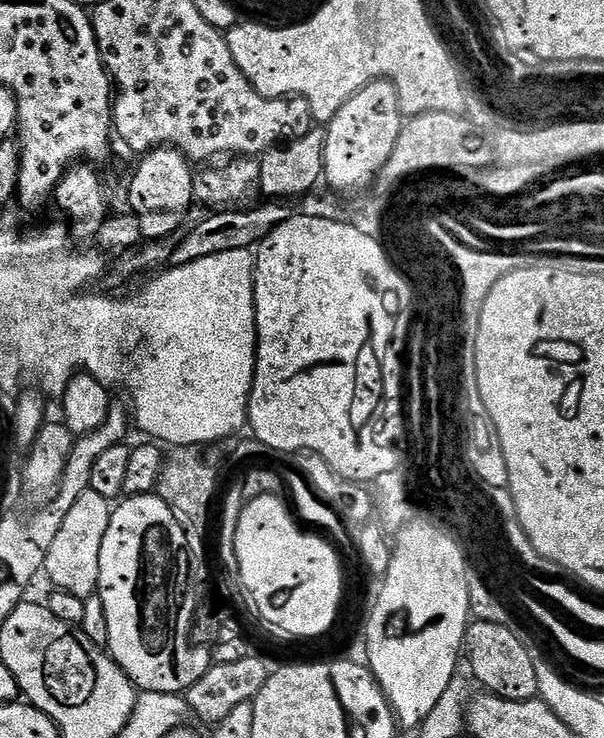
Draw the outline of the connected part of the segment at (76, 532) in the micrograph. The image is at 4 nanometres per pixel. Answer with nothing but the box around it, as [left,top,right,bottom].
[44,490,112,598]

